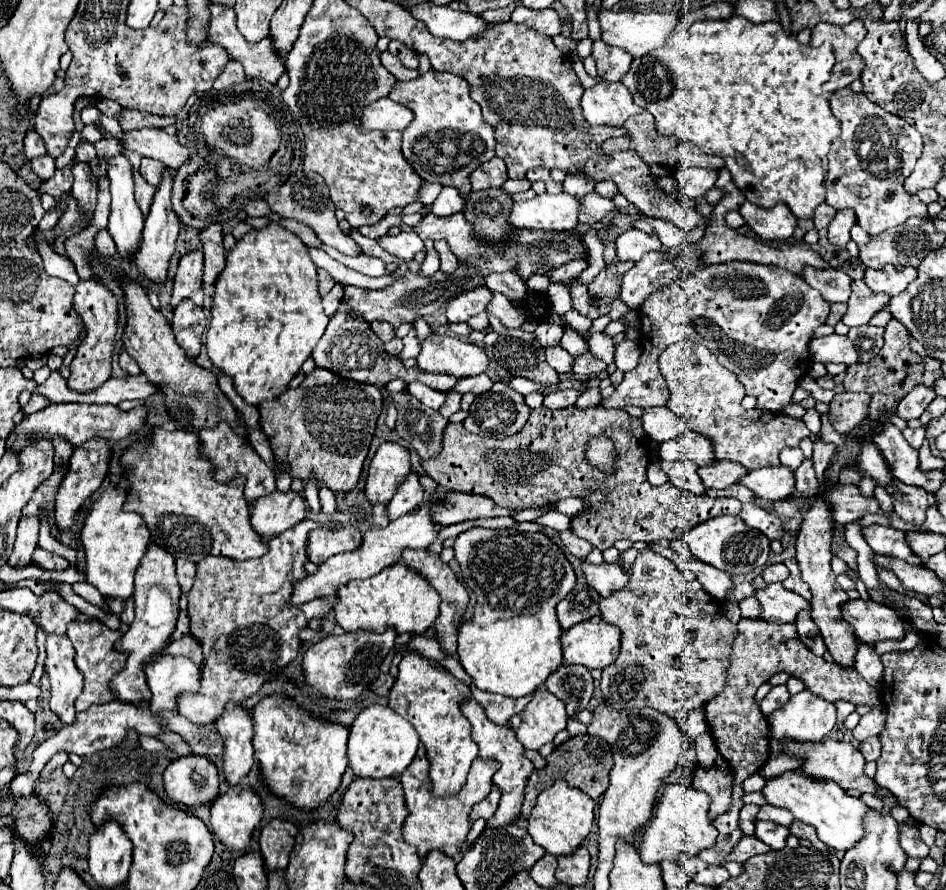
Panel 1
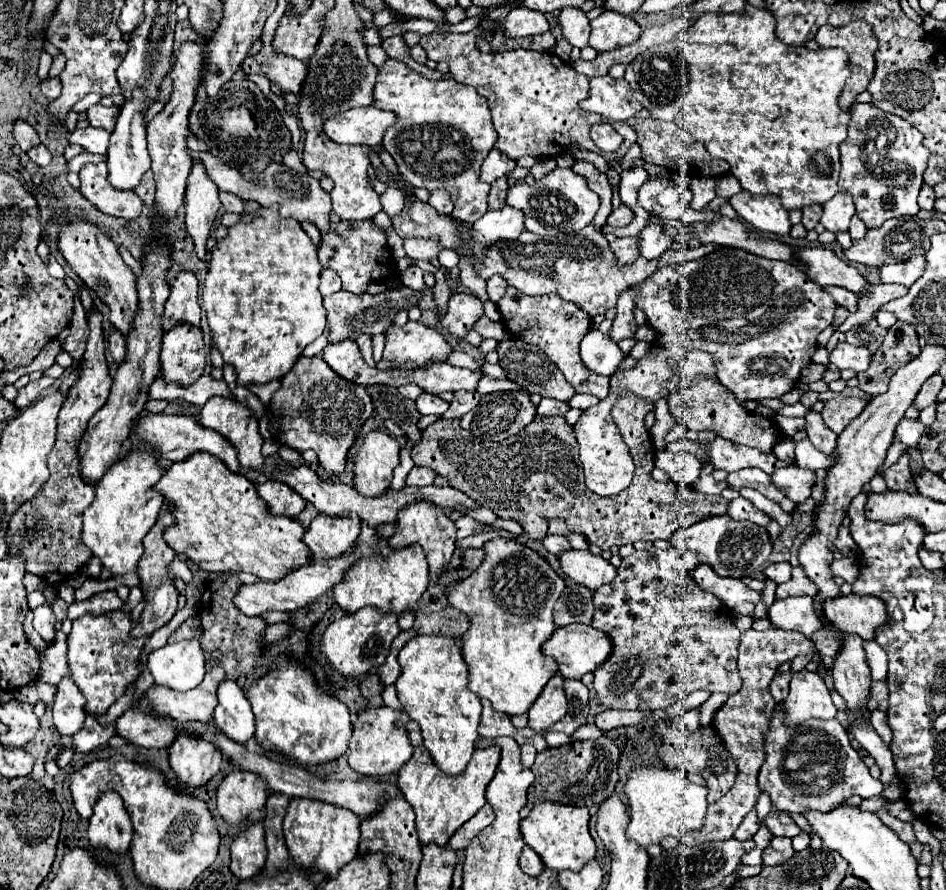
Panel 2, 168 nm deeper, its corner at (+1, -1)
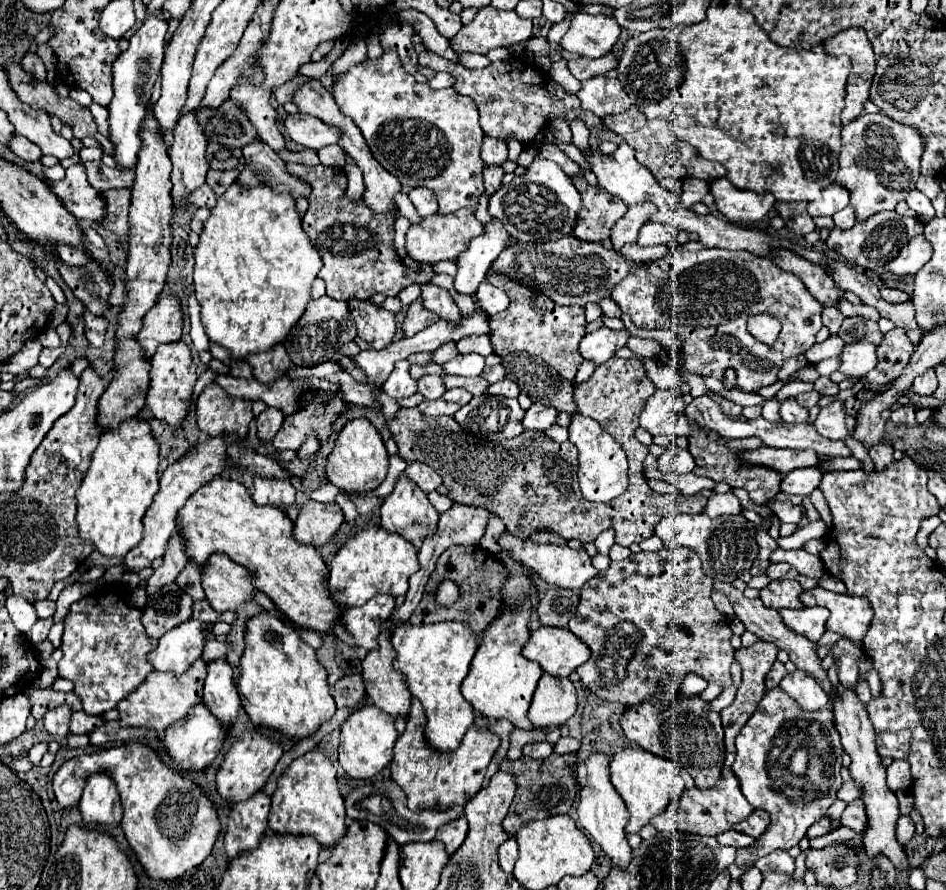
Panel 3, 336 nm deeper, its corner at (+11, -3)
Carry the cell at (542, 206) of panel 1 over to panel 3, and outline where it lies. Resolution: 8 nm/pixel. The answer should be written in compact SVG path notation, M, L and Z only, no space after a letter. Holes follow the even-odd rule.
M496 219L484 227L486 227L484 235L472 239L468 251L464 251L456 259L458 273L454 277L454 291L460 295L468 295L468 297L476 295L478 285L486 279L488 267L500 255L508 239L506 229Z

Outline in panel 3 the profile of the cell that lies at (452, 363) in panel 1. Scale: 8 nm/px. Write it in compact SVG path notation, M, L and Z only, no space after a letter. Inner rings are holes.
M348 299L350 315L356 323L358 335L372 347L382 349L390 345L394 333L396 333L396 319L394 313L370 303L368 299Z

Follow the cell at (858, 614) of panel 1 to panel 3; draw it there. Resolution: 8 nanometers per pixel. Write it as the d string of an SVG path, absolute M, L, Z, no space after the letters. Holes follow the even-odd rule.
M814 587L800 595L804 607L826 607L830 611L830 619L826 623L828 631L836 631L842 637L852 641L860 641L866 633L866 627L872 619L872 607L866 597L838 595L826 591L822 587Z

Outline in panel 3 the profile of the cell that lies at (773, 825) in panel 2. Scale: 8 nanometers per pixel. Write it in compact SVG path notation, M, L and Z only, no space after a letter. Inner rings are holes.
M754 809L742 823L736 823L734 829L756 839L758 835L762 835L762 831L766 831L768 823L770 823L770 815L766 815L766 811L762 809Z

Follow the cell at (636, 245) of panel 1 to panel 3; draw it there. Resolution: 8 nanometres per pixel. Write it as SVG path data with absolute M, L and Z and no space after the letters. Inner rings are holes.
M650 221L640 229L638 235L638 245L648 247L648 245L666 245L671 250L676 247L676 237L682 229L678 225L670 225L670 223L656 223Z

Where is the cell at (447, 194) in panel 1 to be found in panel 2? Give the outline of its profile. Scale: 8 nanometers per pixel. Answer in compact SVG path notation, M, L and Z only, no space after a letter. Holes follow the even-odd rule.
M444 189L432 191L430 193L430 201L428 201L440 215L450 215L452 213L452 199Z

